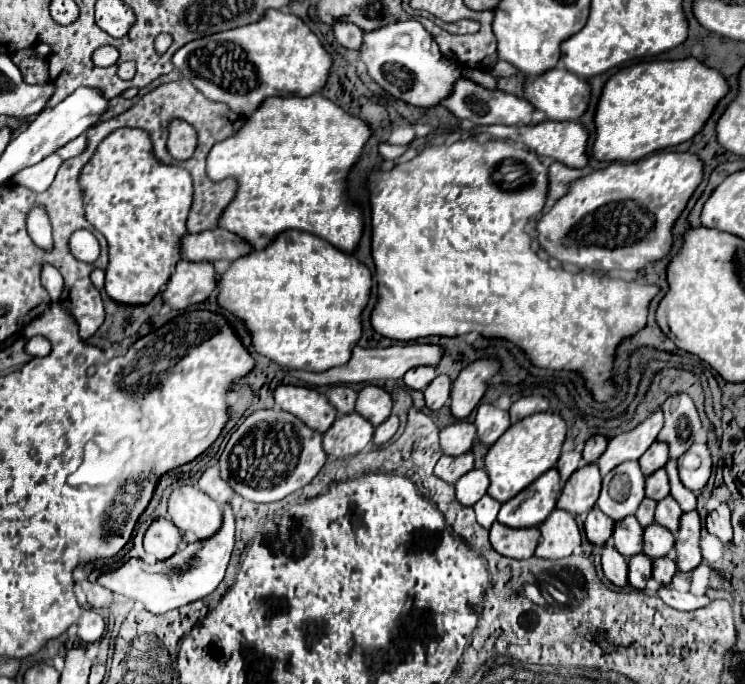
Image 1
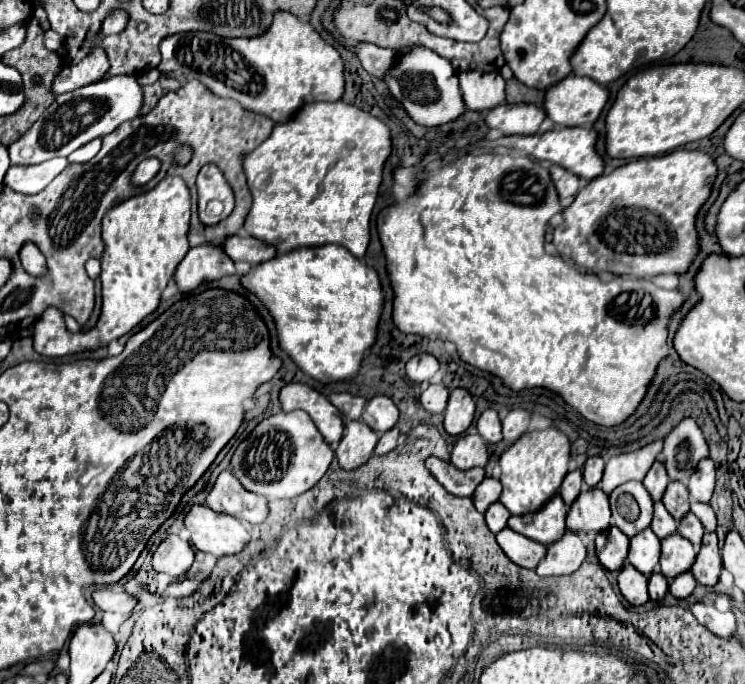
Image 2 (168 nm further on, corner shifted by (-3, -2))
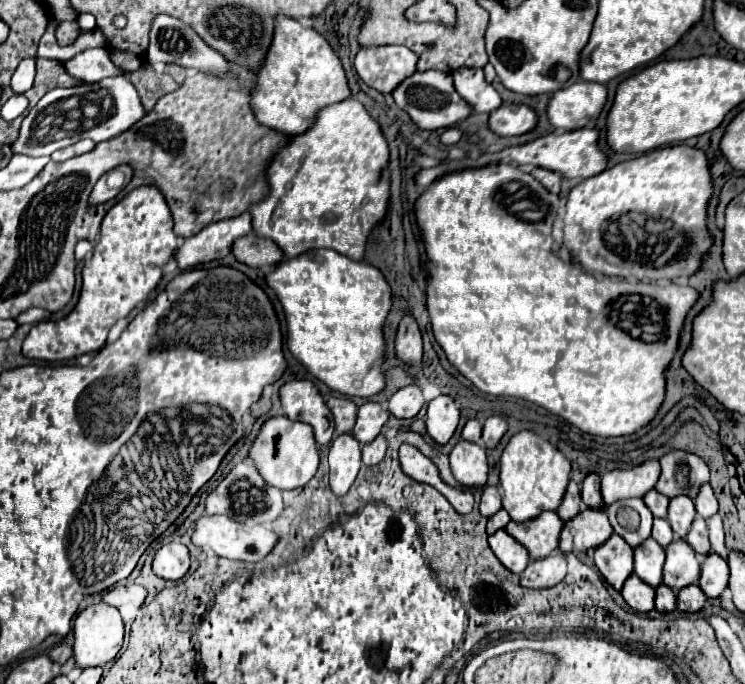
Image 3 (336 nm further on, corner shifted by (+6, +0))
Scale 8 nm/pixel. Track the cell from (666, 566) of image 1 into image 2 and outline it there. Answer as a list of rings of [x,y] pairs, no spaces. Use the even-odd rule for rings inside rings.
[[[683,572],[683,574],[679,574],[679,576],[673,578],[673,582],[669,584],[669,592],[671,592],[675,598],[687,598],[687,596],[693,592],[695,584],[697,584],[697,582],[695,582],[693,574],[691,574],[691,572]]]

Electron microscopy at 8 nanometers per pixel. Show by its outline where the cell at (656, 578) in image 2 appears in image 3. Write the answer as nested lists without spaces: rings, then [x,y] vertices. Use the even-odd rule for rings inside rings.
[[[658,586],[656,588],[656,610],[666,614],[666,612],[674,612],[676,610],[676,596],[668,586]]]

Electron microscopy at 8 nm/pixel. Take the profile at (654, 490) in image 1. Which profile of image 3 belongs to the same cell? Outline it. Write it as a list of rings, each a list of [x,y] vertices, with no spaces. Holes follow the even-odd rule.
[[[680,496],[680,498],[670,500],[668,522],[678,538],[686,538],[692,522],[694,522],[694,516],[696,516],[694,502],[688,496]]]

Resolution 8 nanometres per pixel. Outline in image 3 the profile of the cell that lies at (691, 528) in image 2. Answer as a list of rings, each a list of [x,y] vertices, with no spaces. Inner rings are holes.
[[[700,514],[696,516],[696,522],[692,524],[692,530],[688,532],[686,542],[696,550],[696,554],[704,560],[712,548],[710,548],[710,540],[708,540],[708,526],[704,522],[704,518],[700,518]]]

